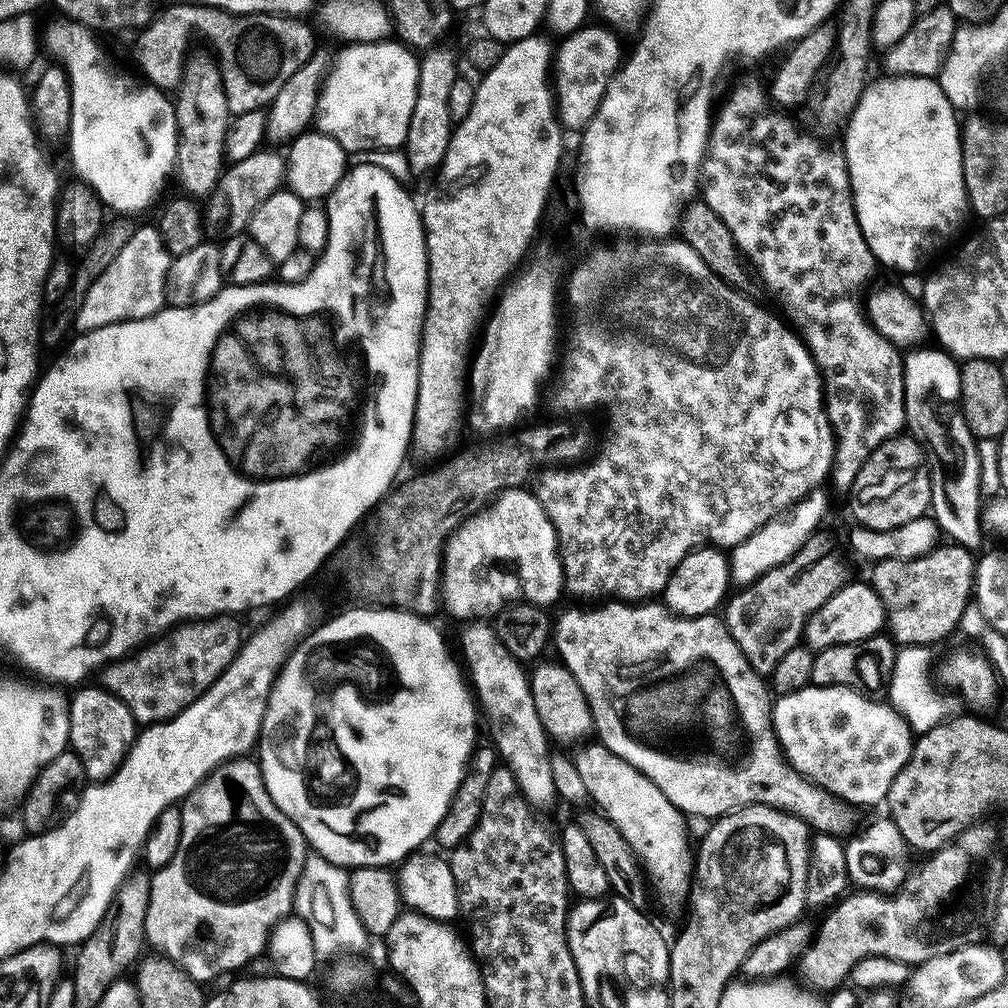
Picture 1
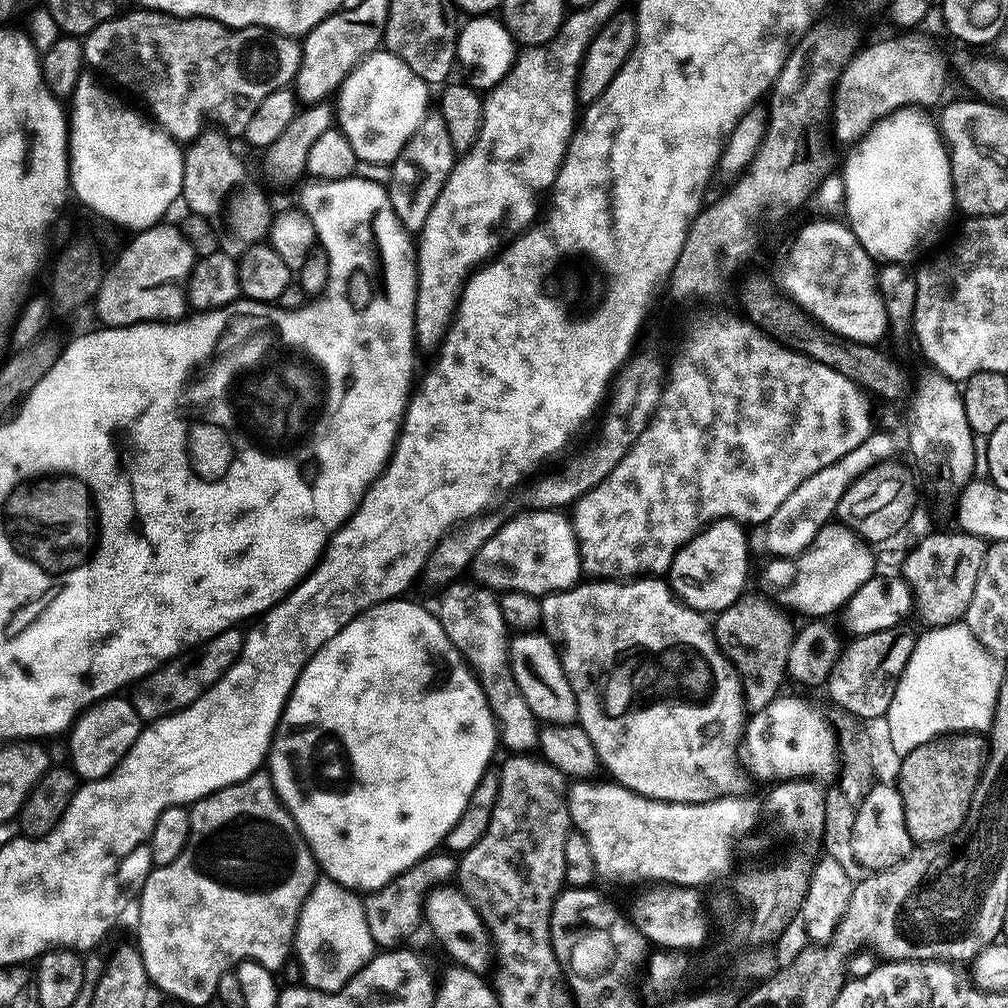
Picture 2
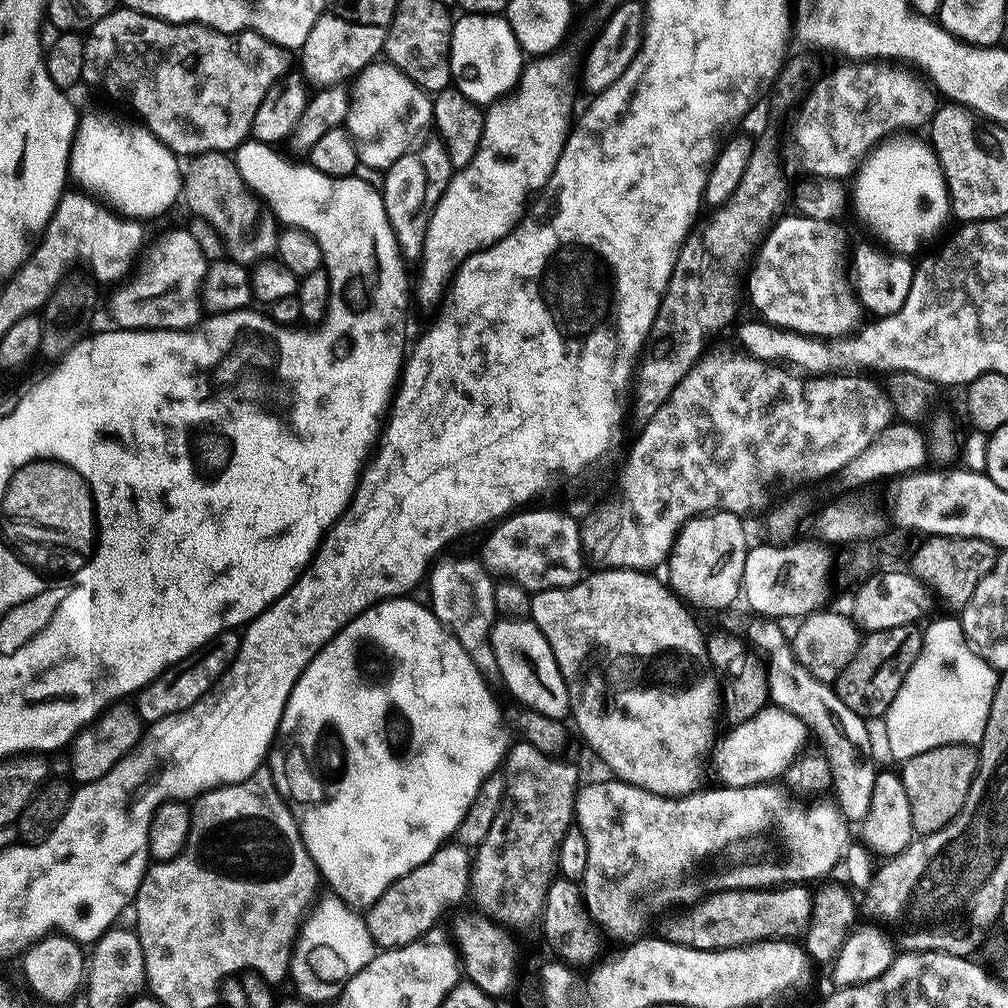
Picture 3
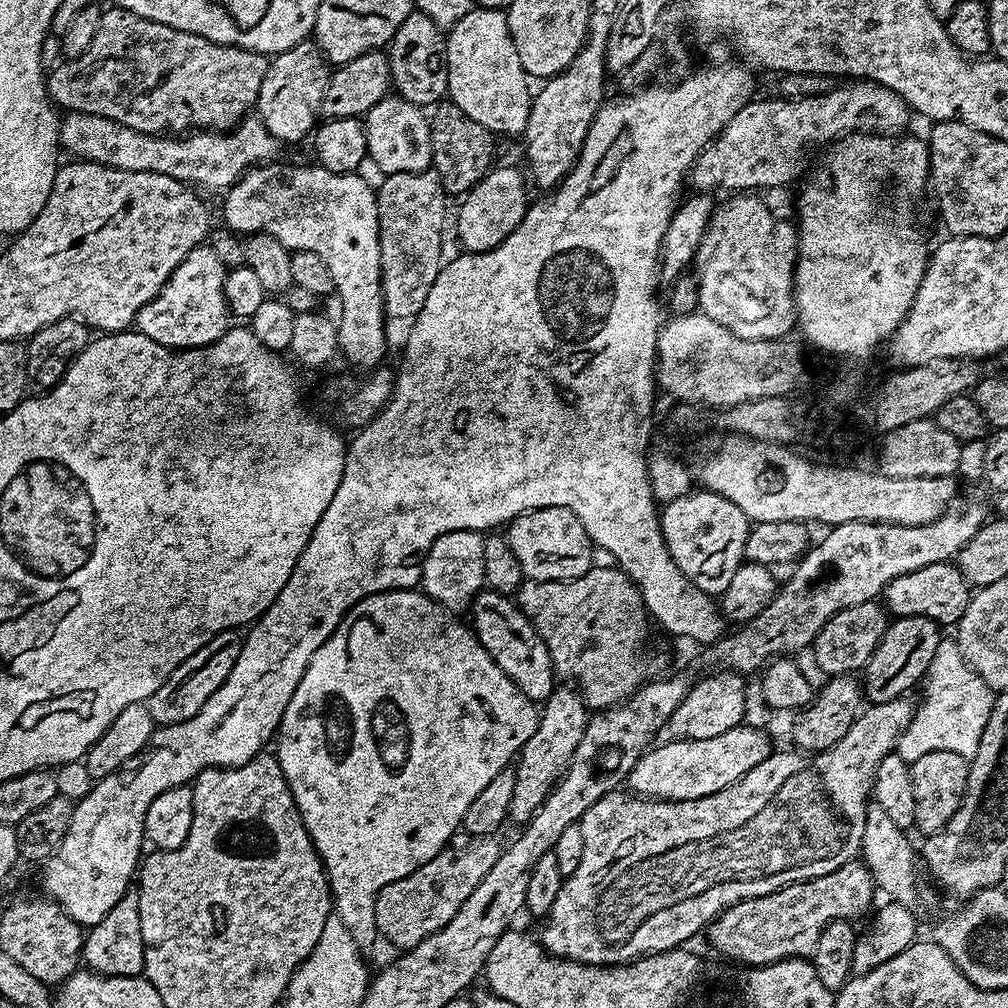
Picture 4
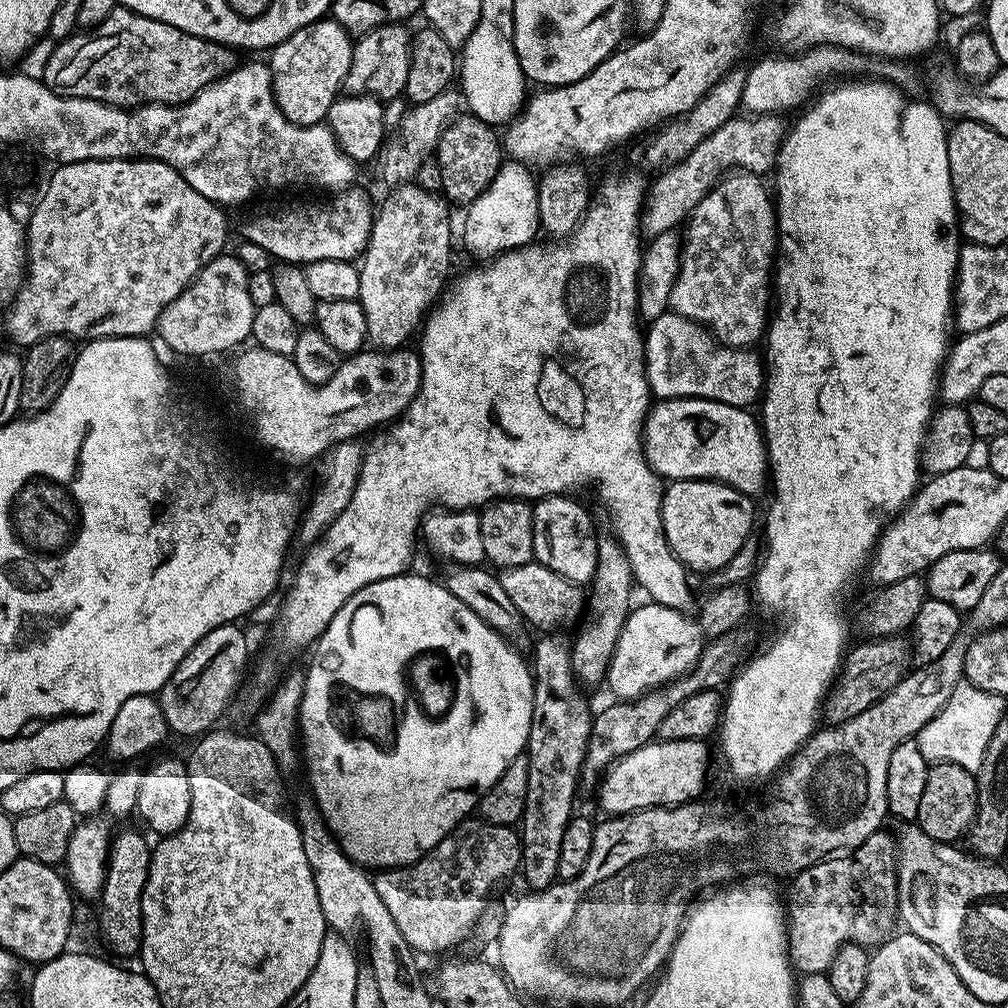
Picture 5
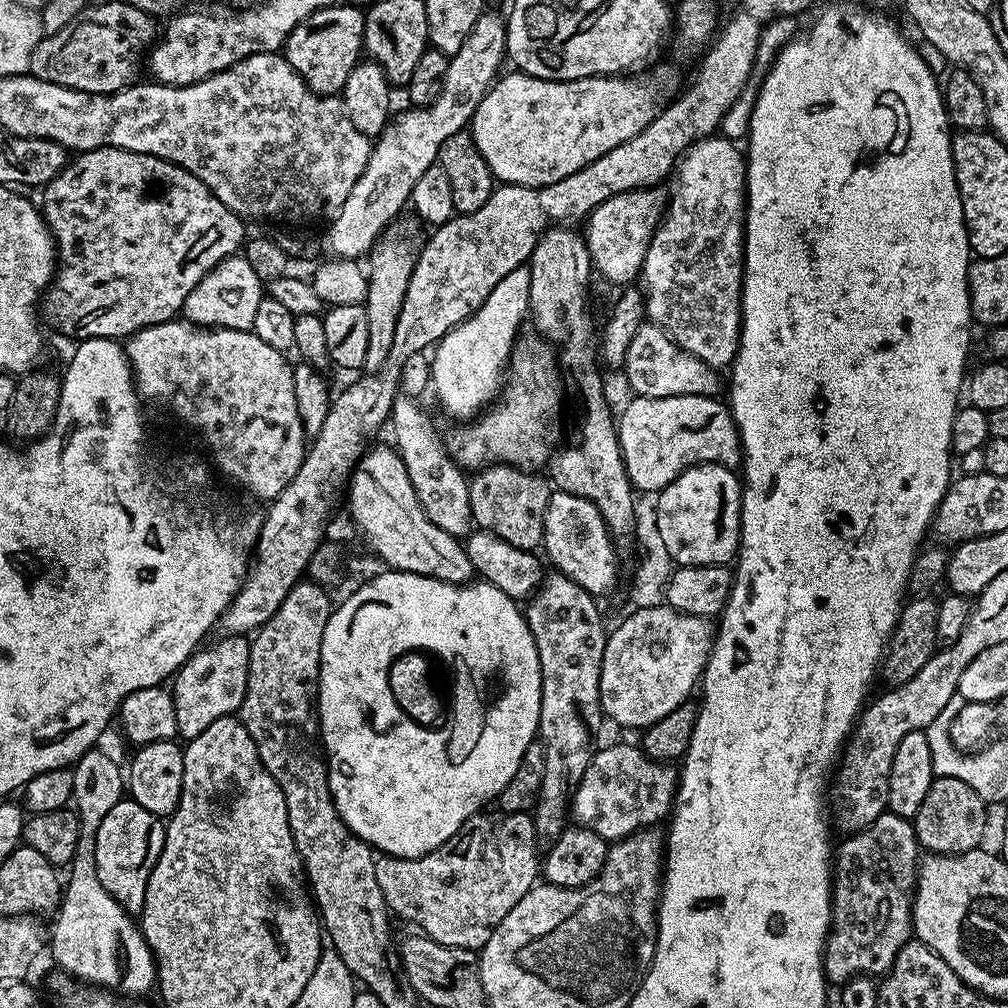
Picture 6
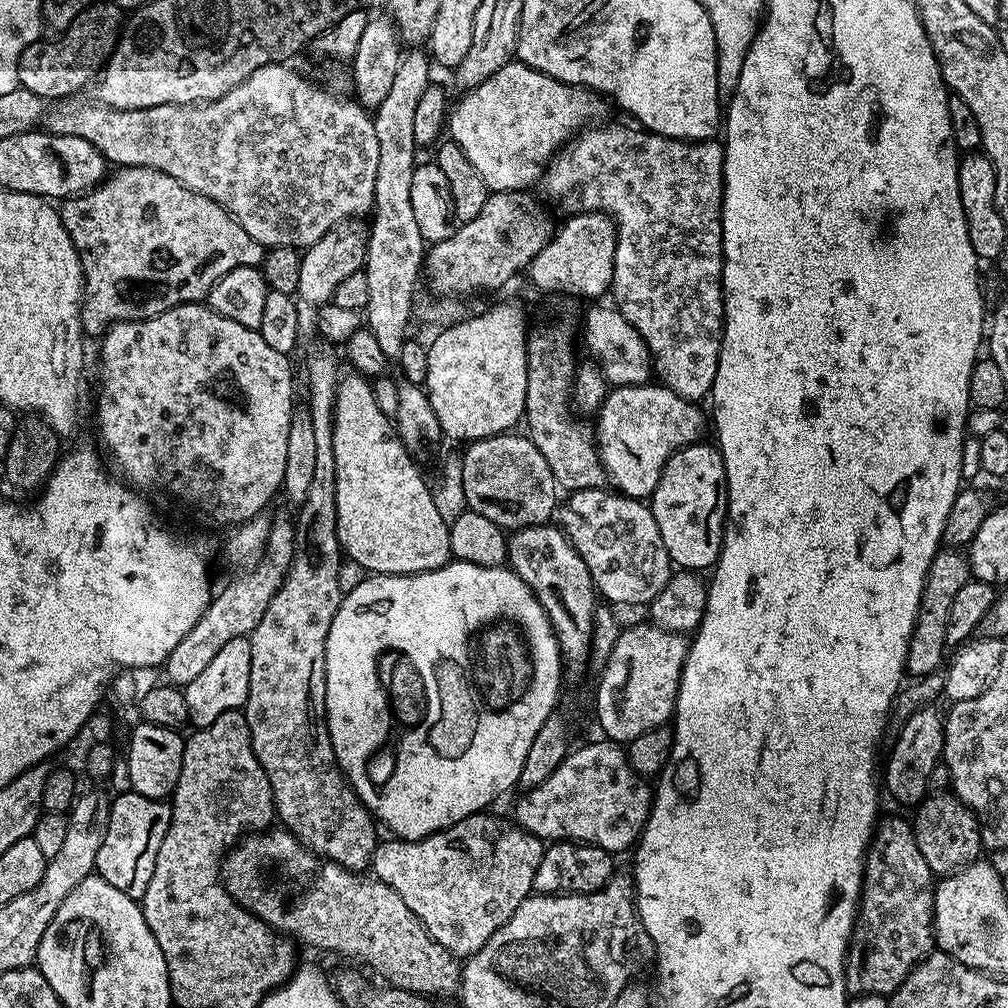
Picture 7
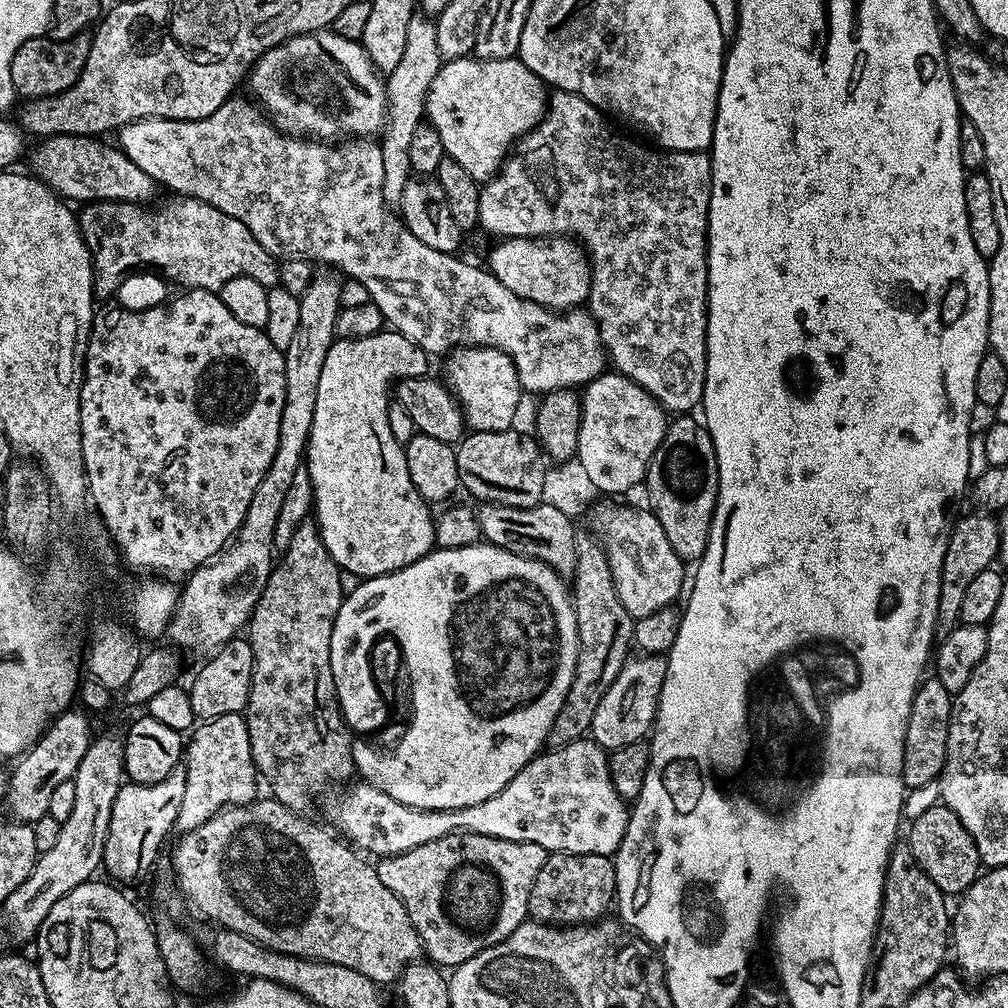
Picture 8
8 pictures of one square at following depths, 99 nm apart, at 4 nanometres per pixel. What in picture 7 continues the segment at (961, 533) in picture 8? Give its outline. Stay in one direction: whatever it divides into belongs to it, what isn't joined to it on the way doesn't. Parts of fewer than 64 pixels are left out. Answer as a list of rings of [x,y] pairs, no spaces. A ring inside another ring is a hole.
[[[951,546],[938,551],[930,562],[922,586],[920,613],[916,616],[916,625],[910,634],[910,642],[908,643],[906,672],[909,677],[923,678],[933,675],[940,662],[942,664],[945,661],[946,622],[950,616],[950,605],[954,602],[954,594],[958,594],[958,590],[962,590],[962,586],[966,586],[969,578],[967,555]]]

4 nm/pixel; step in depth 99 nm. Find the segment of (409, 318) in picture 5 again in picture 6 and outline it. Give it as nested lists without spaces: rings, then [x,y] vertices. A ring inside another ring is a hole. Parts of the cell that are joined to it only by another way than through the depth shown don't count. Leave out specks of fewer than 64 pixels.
[[[404,214],[392,221],[384,230],[384,235],[376,241],[366,260],[368,273],[368,299],[364,301],[367,321],[369,323],[369,342],[363,364],[365,373],[374,373],[384,365],[394,341],[394,326],[397,325],[399,310],[402,309],[403,298],[414,274],[416,260],[420,249],[425,244],[425,237],[420,237],[422,224],[415,215]]]

